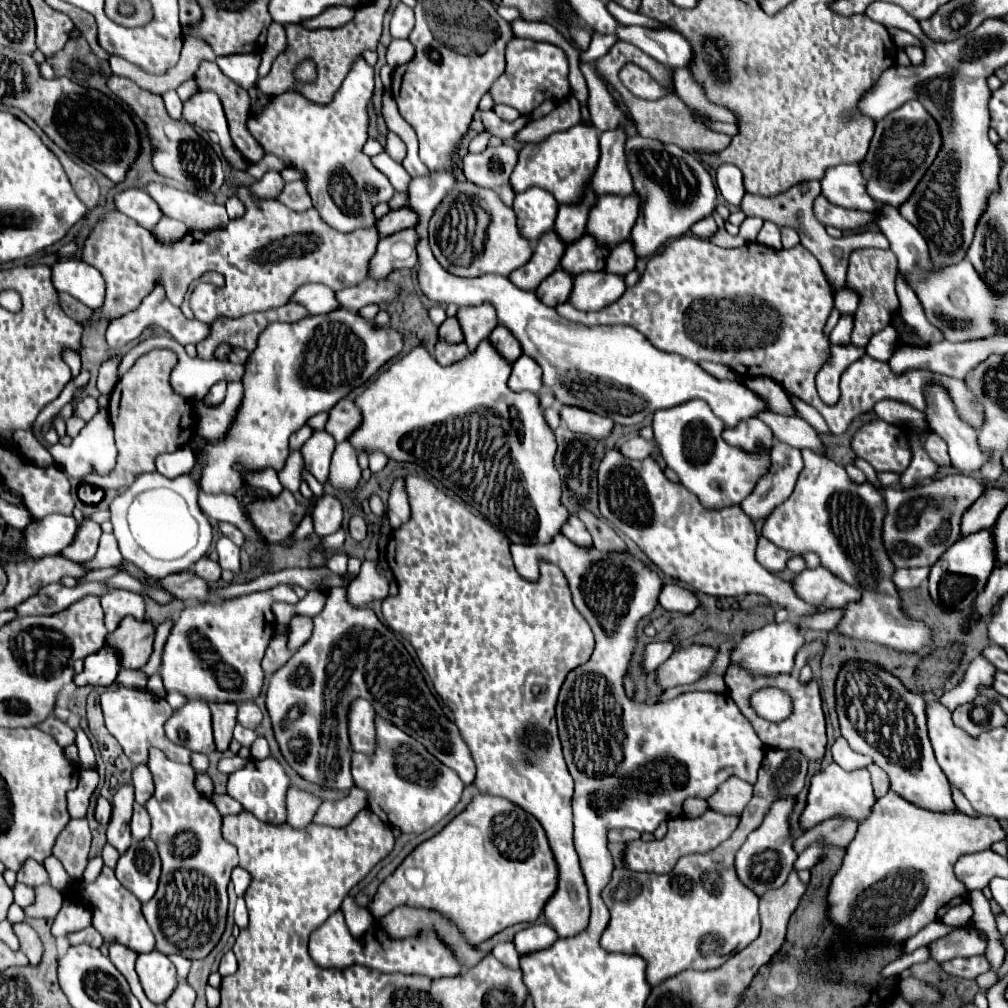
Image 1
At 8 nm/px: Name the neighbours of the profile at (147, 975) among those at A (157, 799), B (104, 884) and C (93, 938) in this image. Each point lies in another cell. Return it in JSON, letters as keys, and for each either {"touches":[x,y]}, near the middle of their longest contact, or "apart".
{"A":{"touches":[161,952]},"B":{"touches":[146,952]},"C":"apart"}

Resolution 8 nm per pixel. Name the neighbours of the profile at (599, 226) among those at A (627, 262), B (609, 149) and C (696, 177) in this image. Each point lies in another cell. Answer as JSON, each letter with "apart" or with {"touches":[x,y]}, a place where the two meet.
{"A":{"touches":[620,241]},"B":{"touches":[615,194]},"C":{"touches":[638,212]}}

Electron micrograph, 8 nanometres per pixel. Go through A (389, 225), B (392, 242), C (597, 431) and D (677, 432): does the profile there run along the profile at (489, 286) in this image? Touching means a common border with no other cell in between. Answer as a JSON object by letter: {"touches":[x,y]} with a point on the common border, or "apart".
{"A":{"touches":[415,212]},"B":{"touches":[416,246]},"C":{"touches":[591,410]},"D":{"touches":[692,400]}}

